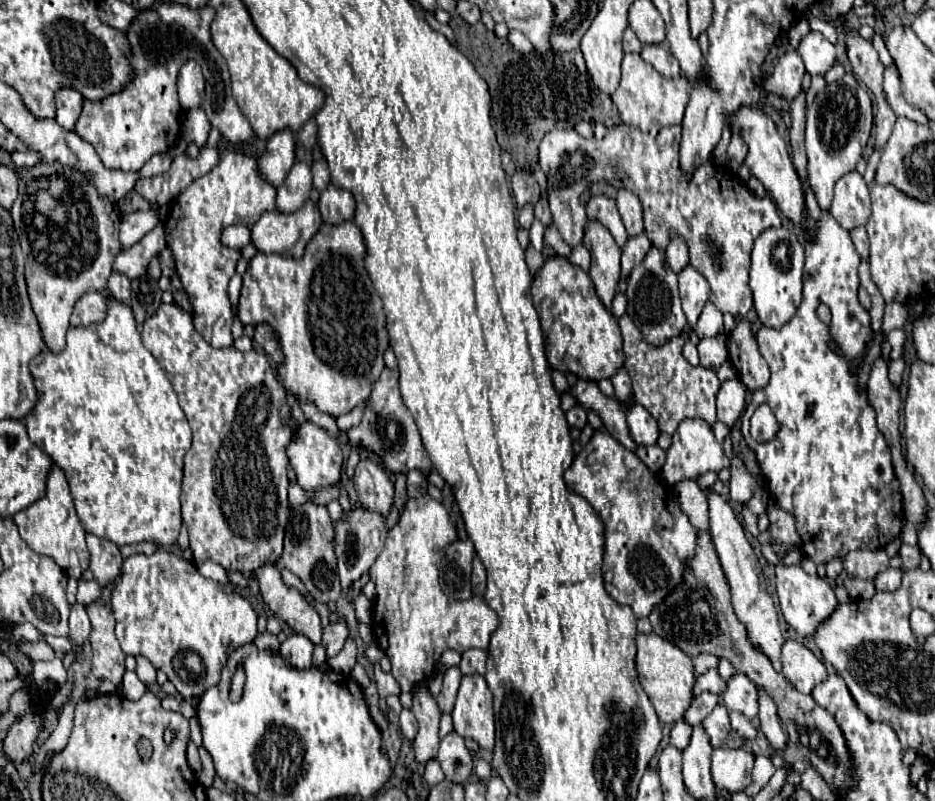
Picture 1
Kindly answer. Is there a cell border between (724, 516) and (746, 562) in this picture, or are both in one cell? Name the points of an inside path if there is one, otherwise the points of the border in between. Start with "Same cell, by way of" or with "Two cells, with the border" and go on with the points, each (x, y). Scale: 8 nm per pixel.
Same cell, by way of (740, 555)

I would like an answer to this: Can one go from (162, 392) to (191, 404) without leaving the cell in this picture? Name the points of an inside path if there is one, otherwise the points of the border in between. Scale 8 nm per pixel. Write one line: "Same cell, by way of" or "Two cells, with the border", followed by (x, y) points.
Two cells, with the border (160, 365), (171, 381), (174, 393), (176, 393), (178, 398), (178, 403), (186, 414), (192, 432)

